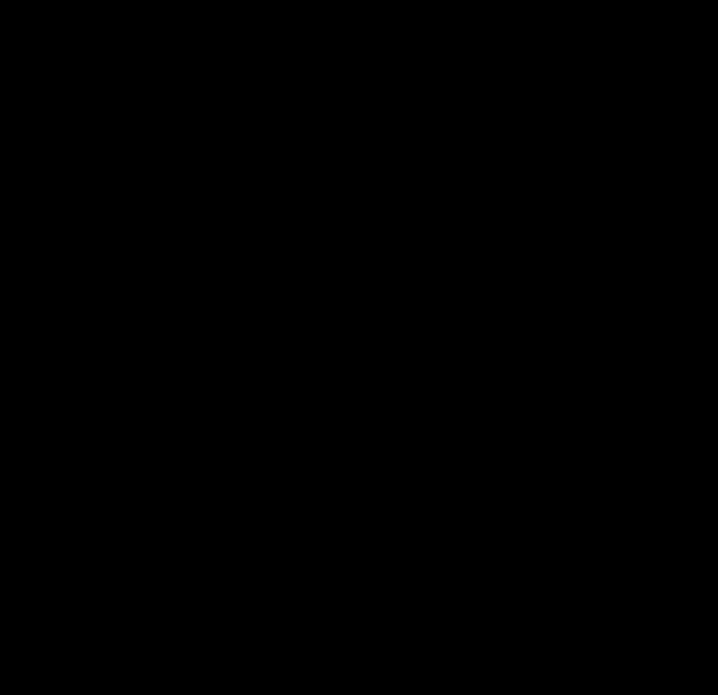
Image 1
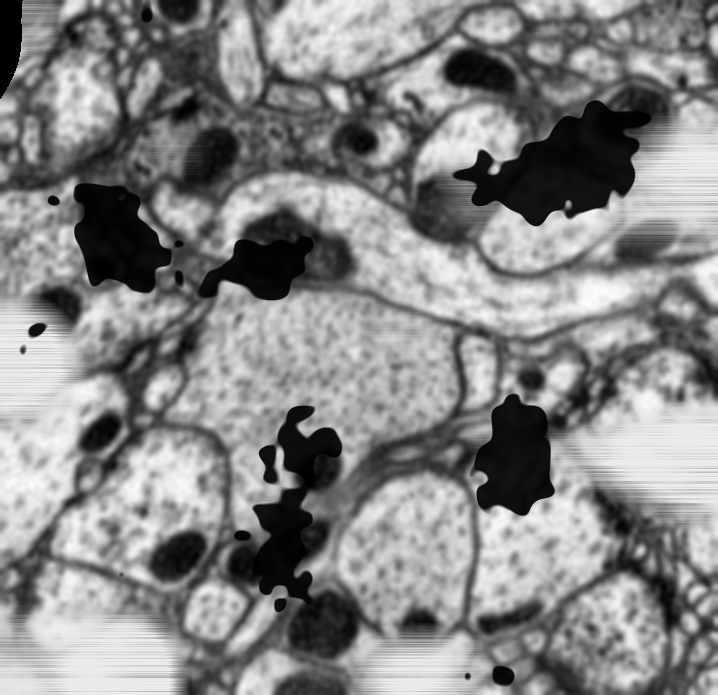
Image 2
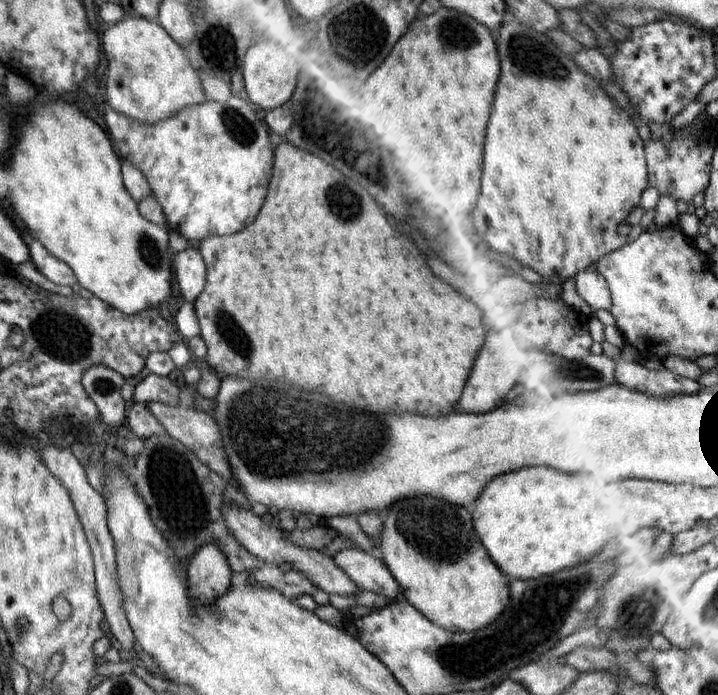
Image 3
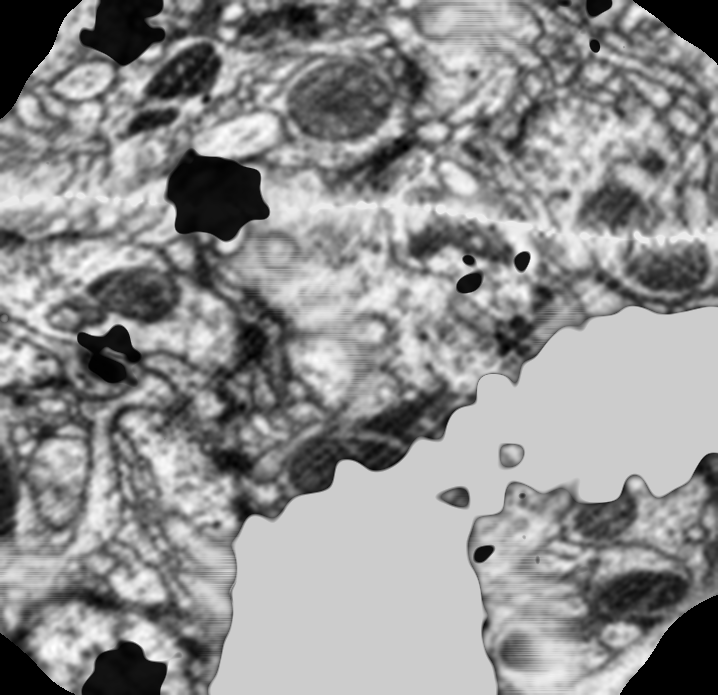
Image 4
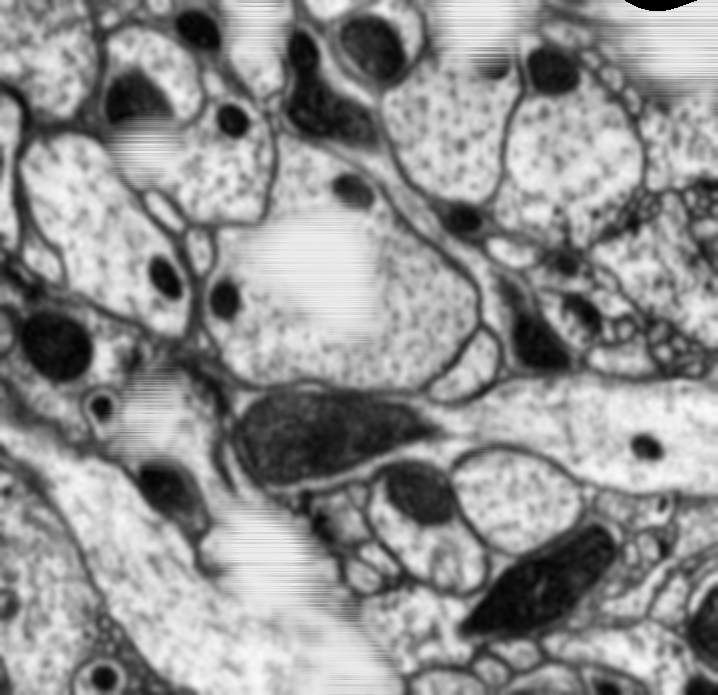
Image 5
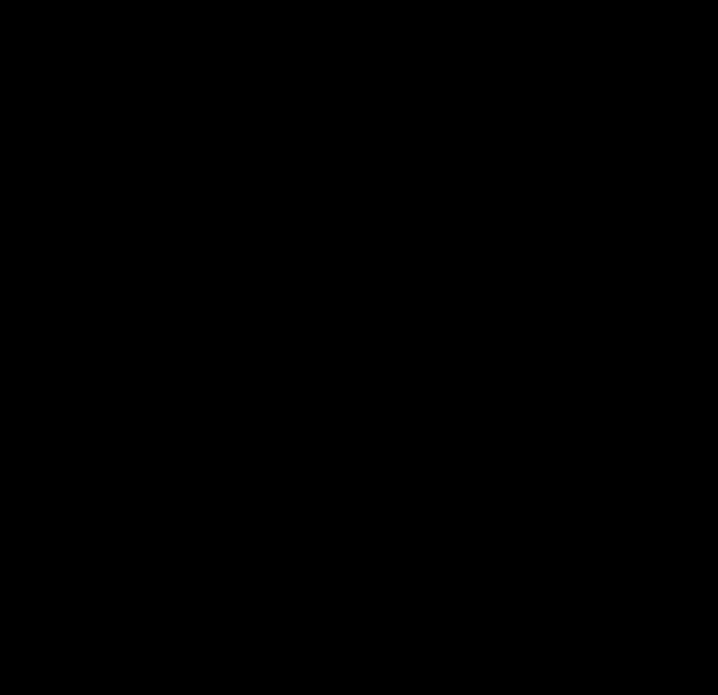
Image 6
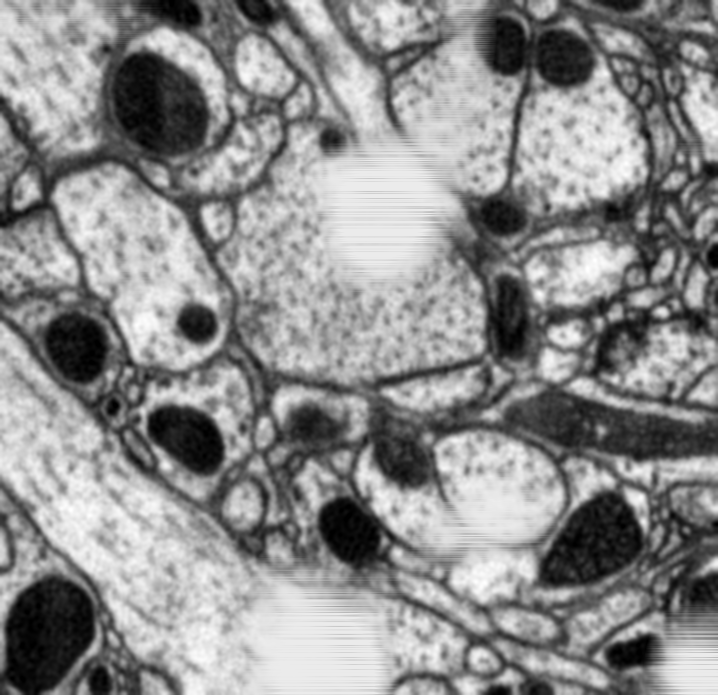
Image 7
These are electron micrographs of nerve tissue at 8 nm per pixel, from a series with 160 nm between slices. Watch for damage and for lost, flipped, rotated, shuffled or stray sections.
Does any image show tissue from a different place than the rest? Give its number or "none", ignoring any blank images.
4

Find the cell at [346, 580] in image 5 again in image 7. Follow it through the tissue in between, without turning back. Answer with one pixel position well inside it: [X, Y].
[433, 596]

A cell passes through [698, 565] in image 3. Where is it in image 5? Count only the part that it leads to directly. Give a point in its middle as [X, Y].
[670, 607]

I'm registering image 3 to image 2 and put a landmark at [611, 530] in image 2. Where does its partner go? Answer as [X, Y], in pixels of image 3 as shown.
[631, 195]

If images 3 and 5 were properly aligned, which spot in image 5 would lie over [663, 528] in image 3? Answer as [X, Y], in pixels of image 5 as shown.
[659, 536]

